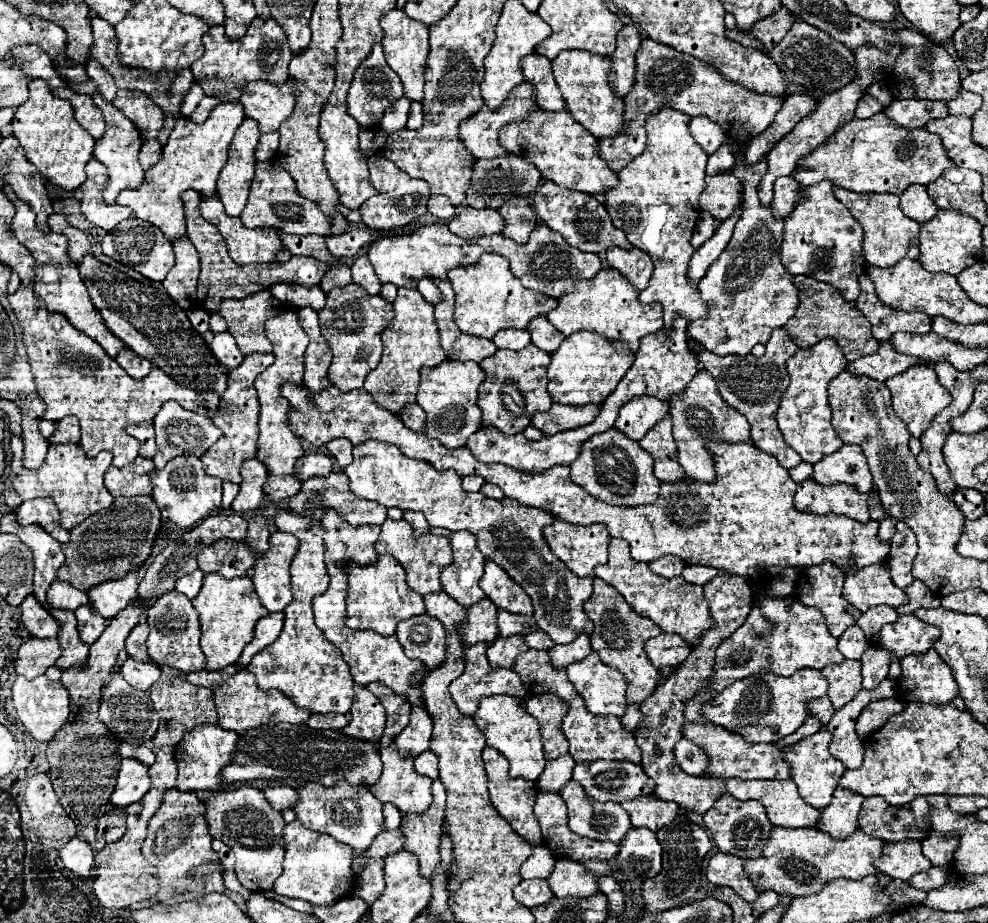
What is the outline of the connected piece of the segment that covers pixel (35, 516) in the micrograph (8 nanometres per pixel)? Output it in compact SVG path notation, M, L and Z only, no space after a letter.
M36 498L36 500L28 500L22 506L18 506L16 510L16 520L22 526L28 524L38 524L40 528L44 528L52 538L56 538L60 544L70 540L70 532L66 532L60 526L60 518L58 518L58 508L54 504L54 500L50 498Z

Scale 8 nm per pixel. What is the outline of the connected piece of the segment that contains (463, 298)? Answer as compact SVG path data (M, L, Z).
M498 254L480 256L478 264L470 264L466 268L452 268L448 280L456 294L454 322L464 334L472 336L492 338L502 328L526 328L530 318L540 314L546 316L556 306L554 298L524 288L510 272L508 260Z

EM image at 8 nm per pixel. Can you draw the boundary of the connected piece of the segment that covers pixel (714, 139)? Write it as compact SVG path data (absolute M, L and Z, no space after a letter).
M694 116L690 120L688 128L690 128L694 140L702 146L702 150L706 154L712 154L716 148L720 148L726 142L724 130L716 122L712 122L712 120L704 118L704 116Z

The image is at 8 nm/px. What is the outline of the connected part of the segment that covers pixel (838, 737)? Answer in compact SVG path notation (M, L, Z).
M882 680L882 684L874 690L860 690L858 696L854 696L854 700L850 700L850 704L842 706L840 710L836 710L836 714L832 716L830 724L826 726L832 732L832 744L830 744L830 752L846 766L846 768L860 768L862 766L862 756L864 756L864 746L862 740L856 736L856 718L860 716L862 708L872 702L872 700L880 700L880 698L892 698L894 696L894 688L896 688L896 680Z

